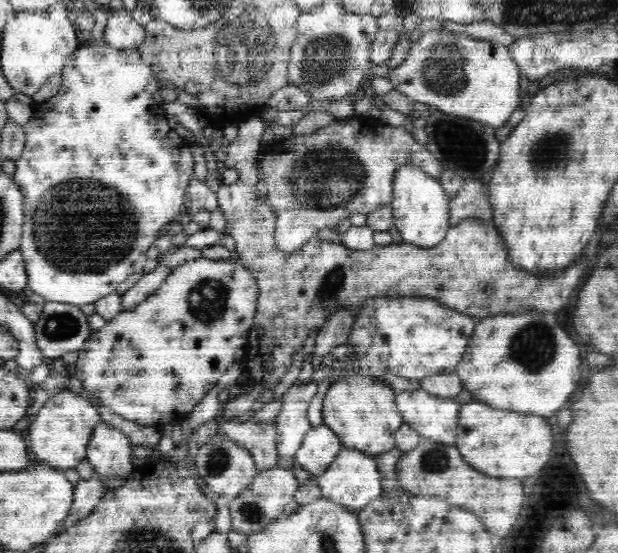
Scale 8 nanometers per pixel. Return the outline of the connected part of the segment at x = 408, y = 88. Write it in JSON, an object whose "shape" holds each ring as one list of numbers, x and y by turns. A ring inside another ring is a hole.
{"shape":[[439,29,412,42,405,60,386,77,393,90,443,112,469,116,489,126,501,126,521,102,519,66,501,44,479,42,466,34]]}

